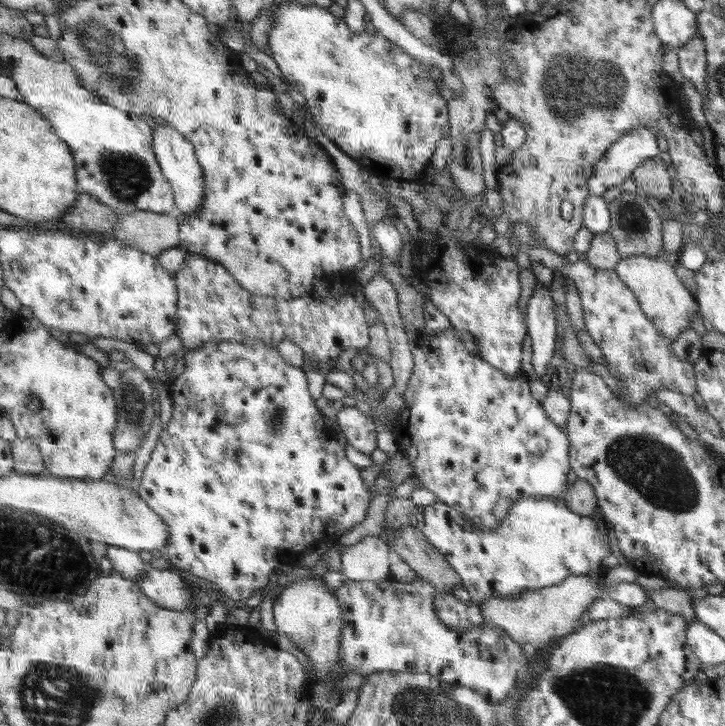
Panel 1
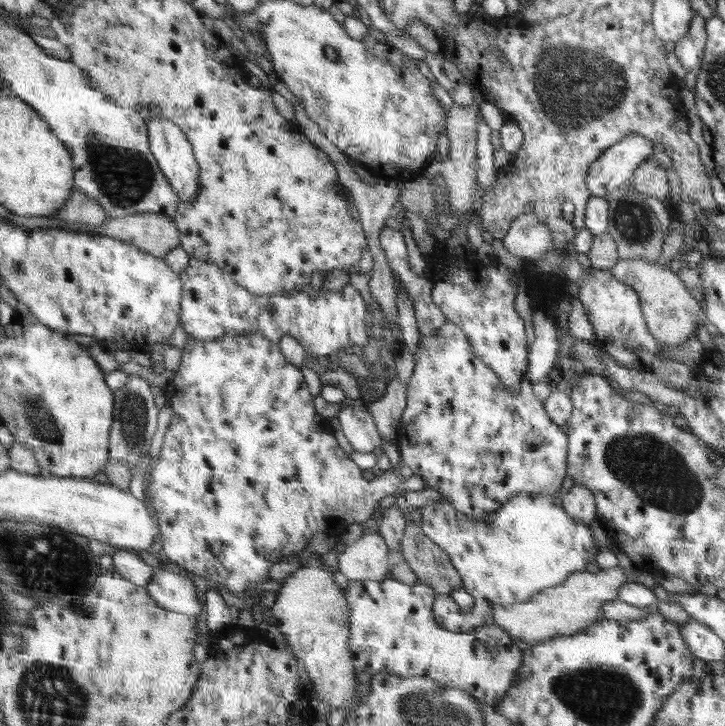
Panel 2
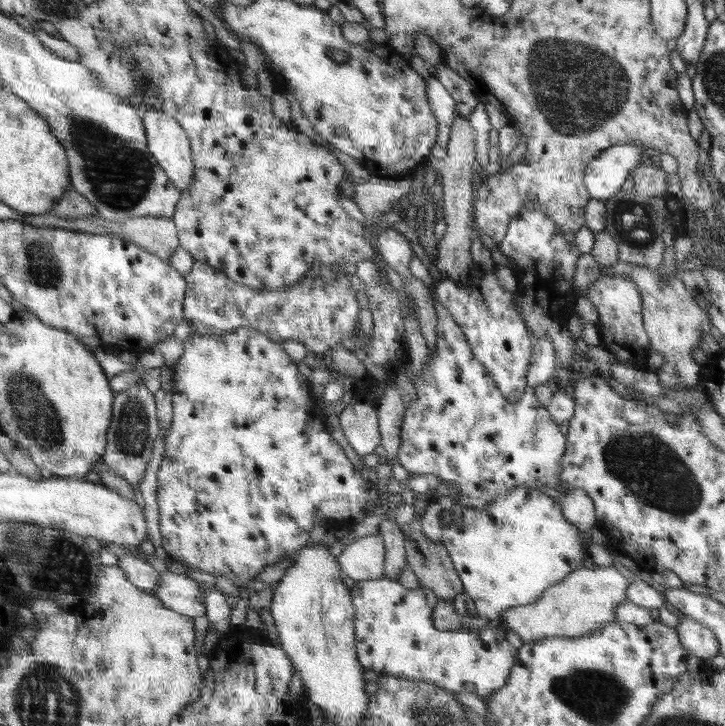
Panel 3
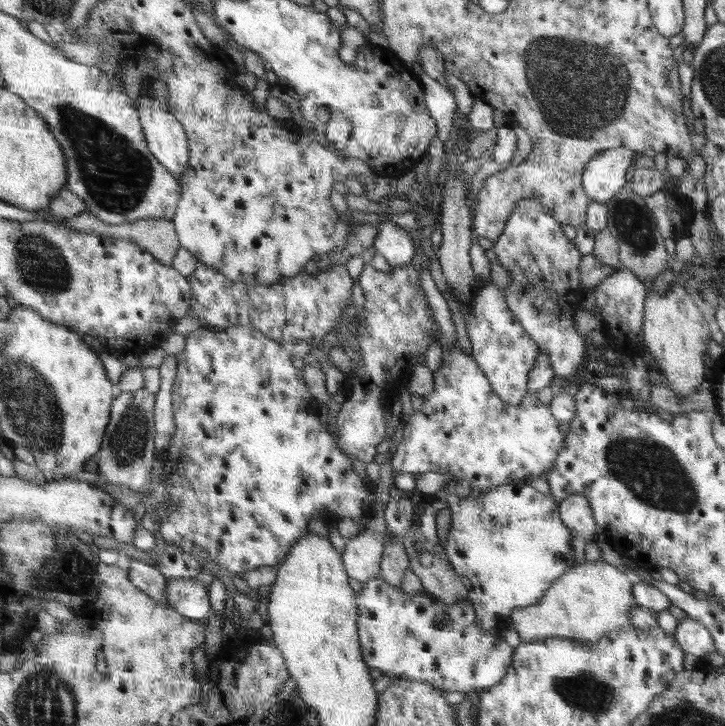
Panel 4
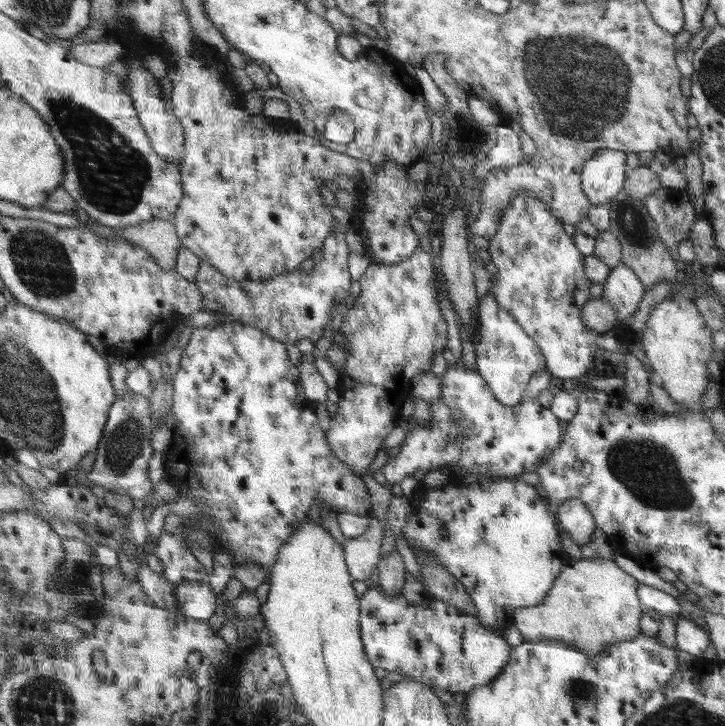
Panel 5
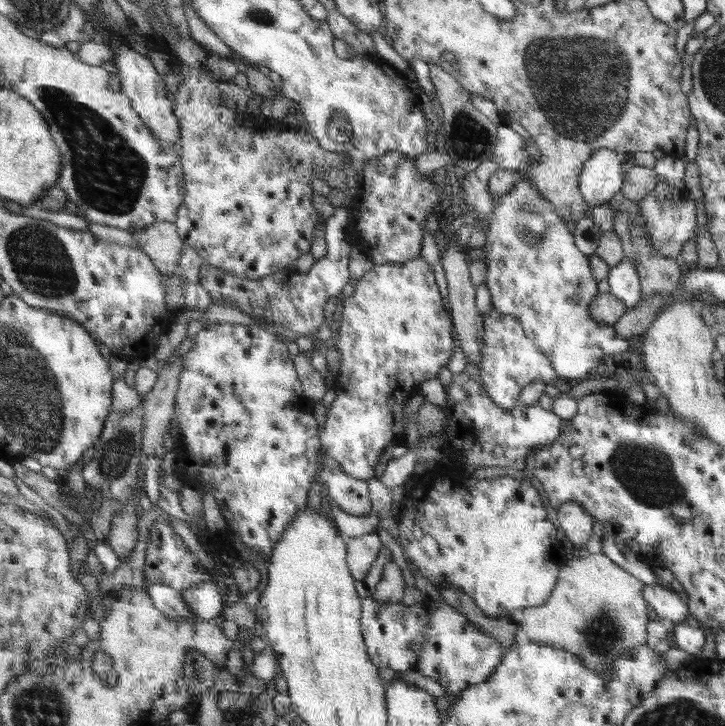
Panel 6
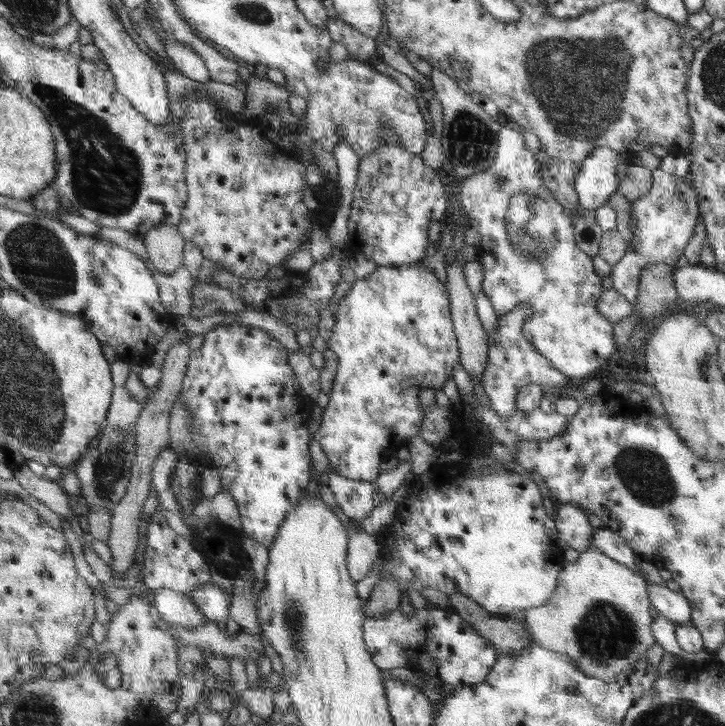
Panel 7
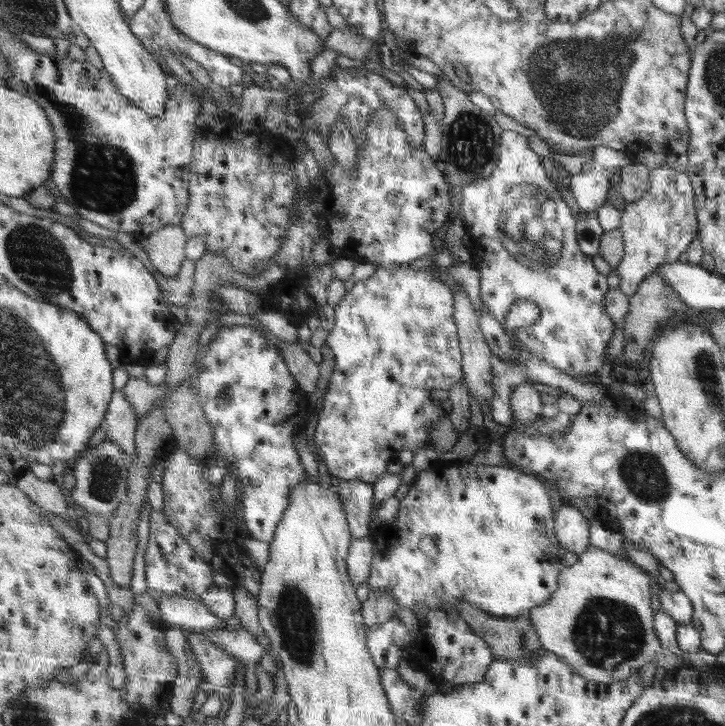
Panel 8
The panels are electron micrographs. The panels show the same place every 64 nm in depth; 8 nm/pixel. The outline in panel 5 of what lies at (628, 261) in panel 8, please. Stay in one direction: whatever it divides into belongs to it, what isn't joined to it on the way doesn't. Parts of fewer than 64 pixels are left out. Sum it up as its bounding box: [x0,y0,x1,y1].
[600,187,697,351]

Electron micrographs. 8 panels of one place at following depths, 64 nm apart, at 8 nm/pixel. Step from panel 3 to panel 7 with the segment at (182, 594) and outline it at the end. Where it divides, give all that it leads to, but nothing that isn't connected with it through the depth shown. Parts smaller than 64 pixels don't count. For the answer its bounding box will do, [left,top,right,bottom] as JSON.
[188,584,231,622]

